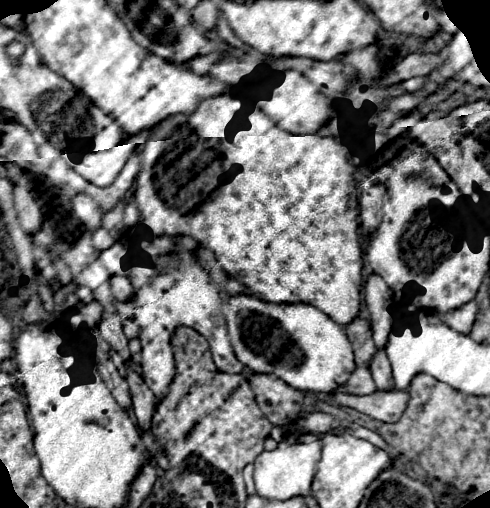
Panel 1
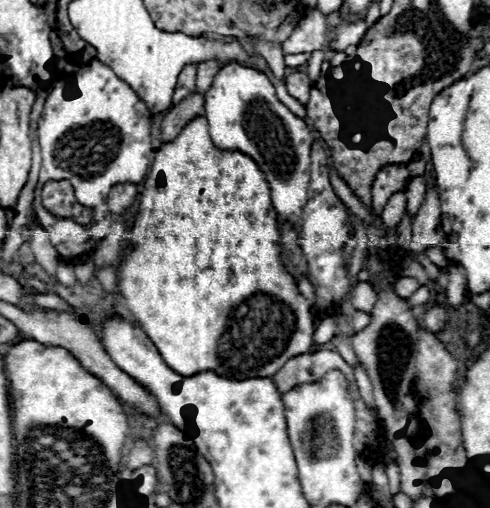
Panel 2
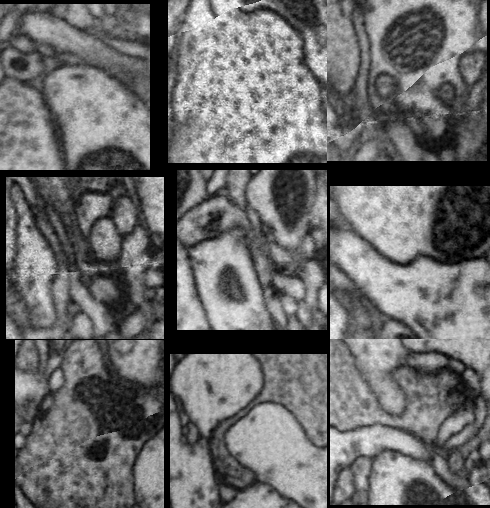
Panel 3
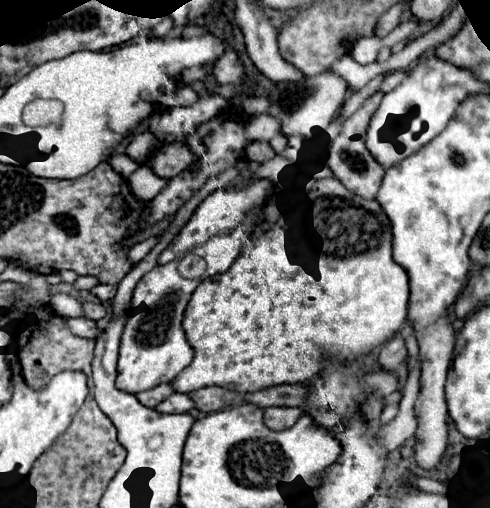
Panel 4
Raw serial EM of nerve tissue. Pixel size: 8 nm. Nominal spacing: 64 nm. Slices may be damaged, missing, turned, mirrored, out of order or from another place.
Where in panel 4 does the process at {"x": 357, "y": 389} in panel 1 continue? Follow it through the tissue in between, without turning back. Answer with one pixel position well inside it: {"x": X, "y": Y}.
{"x": 150, "y": 397}

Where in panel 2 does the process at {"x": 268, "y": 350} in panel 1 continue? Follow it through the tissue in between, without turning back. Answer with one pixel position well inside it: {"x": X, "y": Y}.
{"x": 243, "y": 112}

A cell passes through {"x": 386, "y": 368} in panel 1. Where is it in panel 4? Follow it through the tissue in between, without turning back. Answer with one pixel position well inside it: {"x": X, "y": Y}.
{"x": 179, "y": 401}

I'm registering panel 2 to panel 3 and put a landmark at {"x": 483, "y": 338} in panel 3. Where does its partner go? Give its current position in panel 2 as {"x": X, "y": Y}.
{"x": 257, "y": 456}

